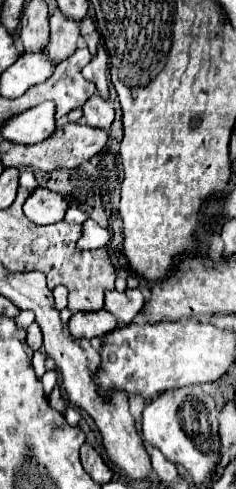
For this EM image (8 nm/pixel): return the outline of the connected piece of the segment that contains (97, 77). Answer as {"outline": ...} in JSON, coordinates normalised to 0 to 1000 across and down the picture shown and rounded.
{"outline":[[[419,94],[411,98],[411,110],[394,115],[394,123],[343,143],[352,160],[394,168],[419,184],[419,192],[436,200],[462,200],[462,172],[453,172],[453,110],[445,102]]]}

